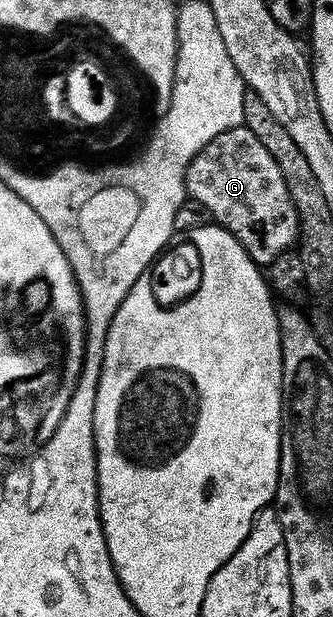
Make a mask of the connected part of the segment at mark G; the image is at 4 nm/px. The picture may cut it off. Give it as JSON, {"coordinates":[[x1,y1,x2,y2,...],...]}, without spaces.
{"coordinates":[[244,124,228,132,220,132,220,136,213,138,190,161,186,170,186,193,208,208,217,225,236,236,244,252,248,252,248,256,259,268,269,268,281,253,291,249,299,241,298,213,288,192,288,184,284,182,284,172,280,172,280,164,272,160,268,148,264,148,264,144,260,144,260,140,256,140,256,136,252,136,252,132]]}

